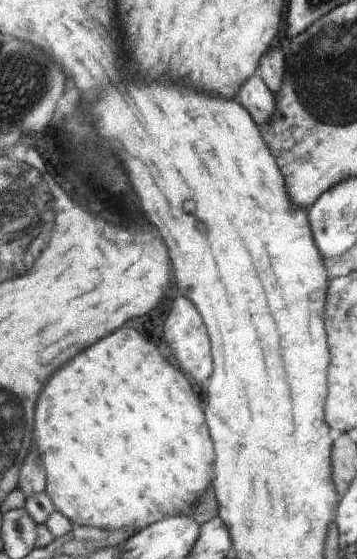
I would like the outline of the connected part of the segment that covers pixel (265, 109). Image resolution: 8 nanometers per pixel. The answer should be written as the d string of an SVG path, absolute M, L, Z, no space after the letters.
M254 74L243 85L240 95L235 99L239 104L244 103L244 107L248 107L248 111L252 111L252 115L256 115L256 123L266 121L270 115L274 115L274 95L266 87L264 80Z

